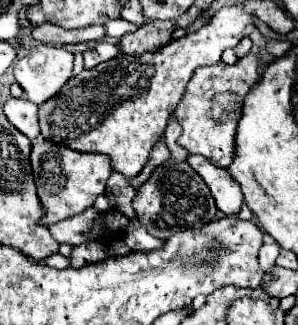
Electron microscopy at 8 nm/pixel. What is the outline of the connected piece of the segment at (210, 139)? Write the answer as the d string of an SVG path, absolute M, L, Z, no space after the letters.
M248 53L246 57L238 59L236 65L216 63L214 67L198 67L186 87L182 101L174 111L174 117L182 125L178 145L188 153L204 155L216 167L226 169L230 165L230 159L234 159L234 131L238 127L238 119L242 117L242 103L258 77L260 71L256 53Z

